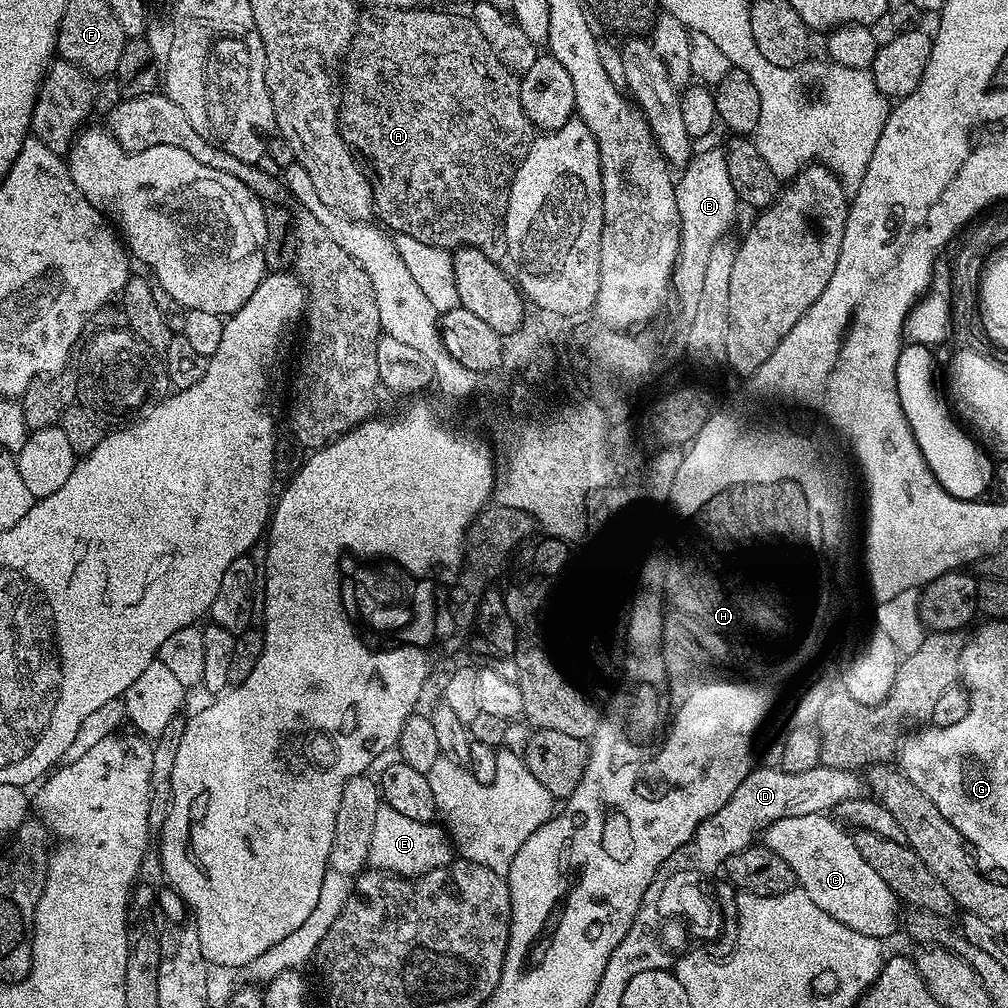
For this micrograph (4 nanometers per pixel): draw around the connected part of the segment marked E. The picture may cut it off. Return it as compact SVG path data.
M381 806L378 818L374 818L374 835L370 838L368 864L373 869L394 876L415 878L435 868L446 868L453 863L454 848L439 823L423 824L398 814L398 810Z

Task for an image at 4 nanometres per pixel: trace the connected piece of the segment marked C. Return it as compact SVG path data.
M812 815L806 817L784 818L770 825L763 833L763 847L770 849L790 870L794 870L797 885L806 894L810 894L810 902L818 906L826 914L830 914L838 922L842 922L850 930L858 930L858 934L885 938L896 928L896 904L898 897L889 884L884 881L882 874L858 854L858 846L851 835L847 836L827 815Z

